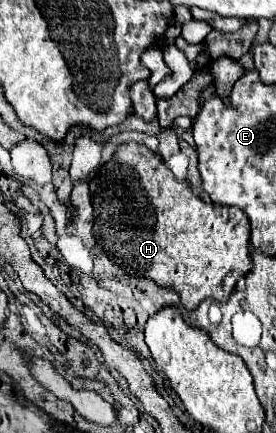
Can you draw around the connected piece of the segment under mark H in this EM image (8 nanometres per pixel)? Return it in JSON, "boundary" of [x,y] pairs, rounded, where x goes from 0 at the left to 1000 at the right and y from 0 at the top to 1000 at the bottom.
{"boundary":[[[442,330],[428,335],[420,353],[406,358],[399,372],[384,372],[377,381],[362,381],[341,400],[341,409],[326,413],[326,460],[341,473],[341,547],[355,557],[355,566],[377,575],[377,584],[435,584],[428,594],[442,594],[442,603],[471,603],[471,621],[558,644],[580,663],[616,663],[630,672],[652,677],[659,700],[674,704],[674,714],[710,714],[739,691],[783,691],[797,700],[826,695],[826,686],[848,672],[848,658],[862,649],[862,640],[884,640],[906,617],[913,617],[913,598],[906,598],[906,520],[899,520],[899,501],[884,501],[884,487],[855,483],[855,478],[797,478],[775,469],[739,469],[717,450],[696,446],[688,427],[674,418],[652,418],[623,404],[623,395],[609,390],[609,381],[587,372],[580,358],[565,358],[558,349],[543,349],[529,335],[507,330]]]}

